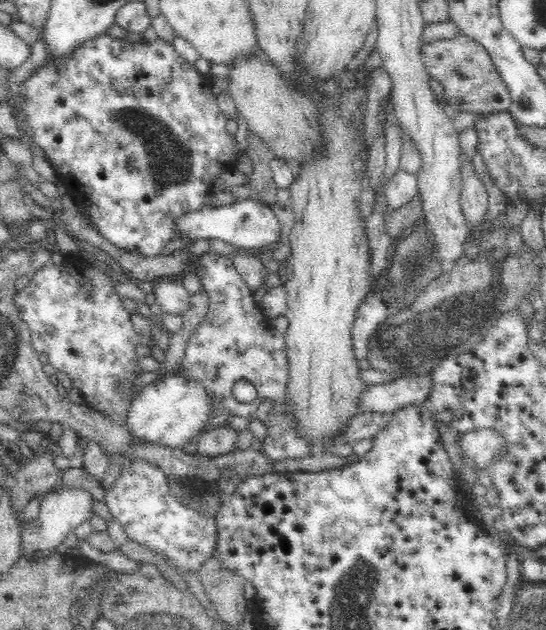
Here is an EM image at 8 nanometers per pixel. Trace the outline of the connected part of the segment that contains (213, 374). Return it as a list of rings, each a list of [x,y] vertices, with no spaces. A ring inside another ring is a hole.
[[[207,250],[193,261],[193,271],[201,292],[208,298],[207,315],[197,324],[192,331],[183,357],[180,359],[177,374],[198,383],[204,393],[209,397],[209,412],[215,415],[217,409],[225,409],[229,415],[243,417],[247,421],[261,421],[267,429],[265,439],[261,440],[260,454],[267,461],[281,461],[285,458],[307,457],[309,455],[306,443],[296,435],[290,419],[283,414],[285,411],[284,387],[287,383],[287,360],[284,357],[285,337],[284,333],[274,329],[266,319],[259,303],[252,297],[251,289],[234,269],[230,258],[213,250]],[[236,379],[249,379],[255,386],[257,397],[251,403],[239,403],[231,393],[230,387]]]

